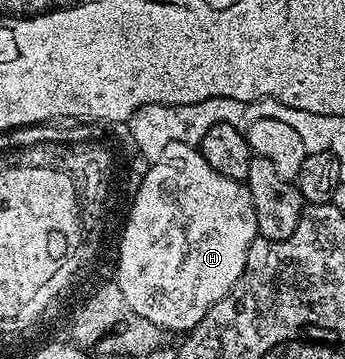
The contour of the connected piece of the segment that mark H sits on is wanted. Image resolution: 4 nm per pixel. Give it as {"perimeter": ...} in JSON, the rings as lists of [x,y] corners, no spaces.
{"perimeter":[[[171,142],[159,158],[164,161],[164,194],[148,194],[148,216],[140,218],[132,214],[120,258],[116,260],[114,280],[122,288],[122,296],[126,296],[126,304],[138,316],[150,320],[150,324],[158,324],[165,332],[187,332],[204,319],[206,312],[242,276],[246,252],[258,236],[254,204],[247,185],[214,172],[196,146]]]}

